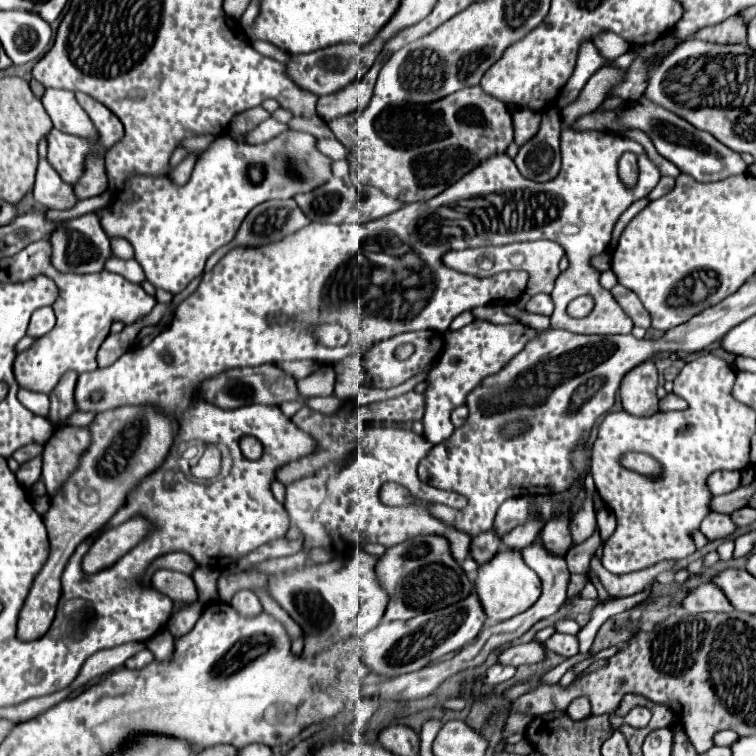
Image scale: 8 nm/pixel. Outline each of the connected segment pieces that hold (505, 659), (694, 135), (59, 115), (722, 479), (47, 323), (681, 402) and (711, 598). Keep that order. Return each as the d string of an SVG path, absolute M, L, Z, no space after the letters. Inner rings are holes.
M530 642L530 644L518 644L510 646L500 652L498 662L508 664L508 666L520 666L520 664L534 664L536 660L544 660L544 650L540 642Z
M646 98L628 102L626 106L620 106L616 110L596 110L584 118L578 118L574 128L578 128L578 130L608 130L608 132L612 132L612 130L624 132L624 128L640 128L642 132L646 132L650 136L650 140L656 146L660 156L664 156L666 160L676 164L680 168L680 172L692 176L698 182L718 182L728 176L746 172L746 164L740 154L736 154L728 146L720 144L712 134L694 128L680 116L672 114L670 110L666 110L654 102L648 102Z
M48 88L46 94L42 96L42 104L44 104L48 116L52 118L52 124L56 130L72 134L72 136L86 138L86 140L98 138L96 126L92 126L92 120L76 102L74 92Z
M712 472L712 476L708 476L708 490L712 492L712 496L720 496L720 494L728 494L732 490L736 490L740 486L740 472Z
M48 306L48 308L40 308L32 314L30 318L30 324L28 324L28 332L26 336L32 336L32 338L40 338L44 336L52 326L54 326L54 310Z
M668 394L666 398L660 400L660 410L664 410L664 412L668 412L668 410L684 410L684 408L688 408L688 402L684 398L676 396L676 394Z
M700 584L698 588L690 590L686 598L680 604L686 612L698 614L698 612L732 612L732 604L724 596L720 588L714 584Z

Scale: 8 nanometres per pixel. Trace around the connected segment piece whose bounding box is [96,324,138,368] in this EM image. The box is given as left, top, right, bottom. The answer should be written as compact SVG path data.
M128 324L128 326L124 326L122 332L108 334L108 338L104 340L104 344L100 346L98 356L96 356L98 368L114 364L128 348L134 346L134 342L136 342L136 328L138 328L136 324Z

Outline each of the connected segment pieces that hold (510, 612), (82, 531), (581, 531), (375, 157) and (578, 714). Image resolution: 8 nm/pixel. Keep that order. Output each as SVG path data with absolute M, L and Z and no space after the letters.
M500 548L488 564L478 568L476 592L480 596L486 616L496 622L502 622L524 612L540 598L540 578L524 564L524 560L520 558L520 550Z
M124 406L98 414L98 418L88 424L88 428L92 442L80 456L78 468L56 490L56 494L50 496L50 510L44 516L44 524L48 528L52 550L48 562L36 576L20 612L20 640L36 640L48 632L60 598L60 576L74 548L90 534L98 532L124 504L126 494L164 462L178 426L176 420L168 418L152 406Z
M584 498L582 500L582 506L580 510L574 514L572 518L572 524L570 524L570 530L572 530L572 538L574 542L584 542L586 538L590 538L598 526L596 526L596 516L594 516L594 510L592 510L592 502L590 498Z
M480 86L464 88L460 92L454 92L452 96L440 98L436 102L428 104L408 104L404 108L408 116L404 120L368 120L368 108L356 114L356 120L350 116L336 118L328 122L334 136L350 150L348 162L350 162L350 178L352 184L364 184L364 186L376 186L384 194L408 204L408 202L426 202L440 192L444 192L450 184L460 180L466 172L470 172L480 160L486 160L492 154L506 152L508 144L514 140L512 130L512 116L508 112L508 106L494 96L488 96Z
M576 698L576 700L572 700L570 702L570 706L568 706L568 710L566 710L566 714L572 718L572 720L584 720L584 718L588 718L592 712L590 712L592 708L590 708L590 704L588 704L588 698Z

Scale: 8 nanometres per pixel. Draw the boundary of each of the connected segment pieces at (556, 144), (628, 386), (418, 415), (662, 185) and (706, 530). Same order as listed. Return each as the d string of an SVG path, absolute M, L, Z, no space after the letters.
M546 110L538 132L518 150L514 158L522 176L548 182L560 170L560 114L558 110Z
M646 360L644 364L638 364L624 376L620 384L620 398L622 406L632 416L652 416L658 412L658 372L652 360Z
M410 390L402 396L374 402L364 408L368 422L410 422L422 420L424 416L424 396Z
M664 176L664 178L660 178L658 186L656 186L656 188L654 188L654 190L648 194L648 198L650 198L650 200L662 198L664 194L668 194L668 192L674 188L674 184L676 184L676 182L674 182L674 178L666 178L666 176Z
M712 512L708 514L702 524L700 524L700 532L708 538L708 540L720 540L720 538L728 538L732 532L736 530L734 522L730 520L728 514L718 514Z

